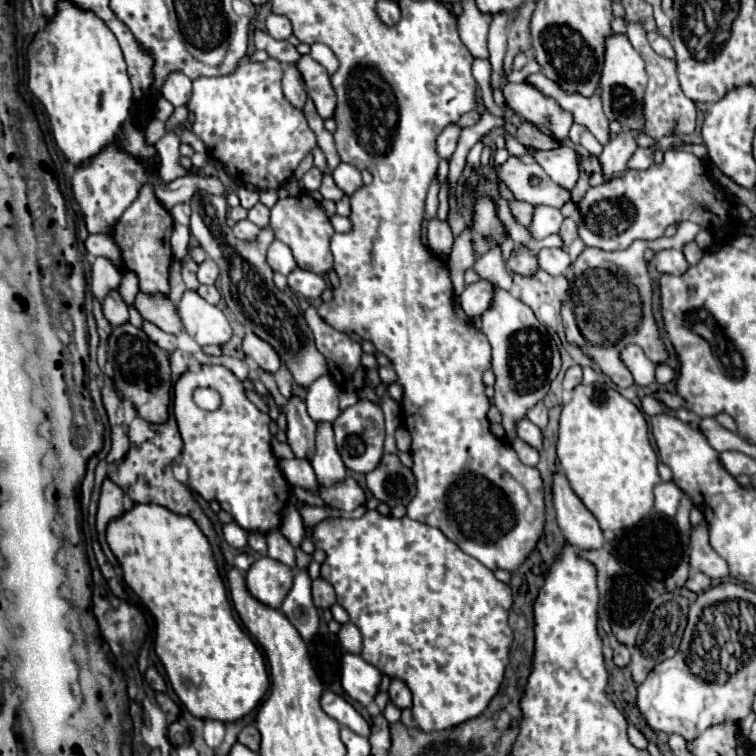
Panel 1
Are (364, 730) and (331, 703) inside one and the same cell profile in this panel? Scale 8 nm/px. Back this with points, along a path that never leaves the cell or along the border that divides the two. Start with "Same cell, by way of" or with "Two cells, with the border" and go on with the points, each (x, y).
Same cell, by way of (350, 712)

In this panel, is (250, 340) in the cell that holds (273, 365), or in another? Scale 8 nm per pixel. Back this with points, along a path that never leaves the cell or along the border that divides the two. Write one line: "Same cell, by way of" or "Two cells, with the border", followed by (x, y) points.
Same cell, by way of (271, 361)

